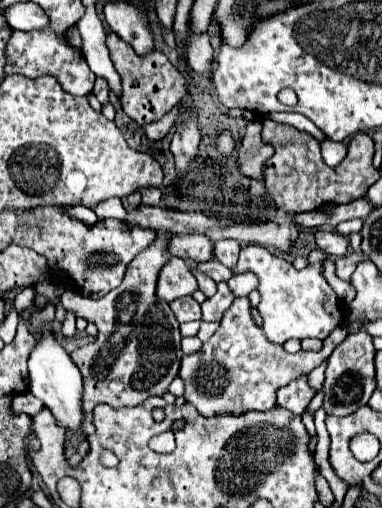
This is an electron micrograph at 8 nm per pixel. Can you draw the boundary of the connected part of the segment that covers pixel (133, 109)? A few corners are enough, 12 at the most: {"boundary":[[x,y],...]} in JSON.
{"boundary":[[107,36],[123,80],[123,110],[155,122],[185,98],[187,82],[161,50],[137,56]]}

